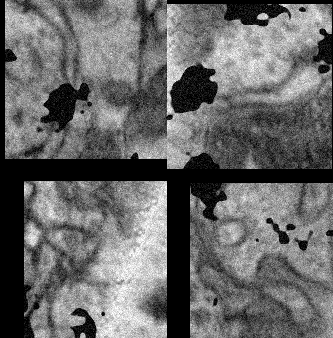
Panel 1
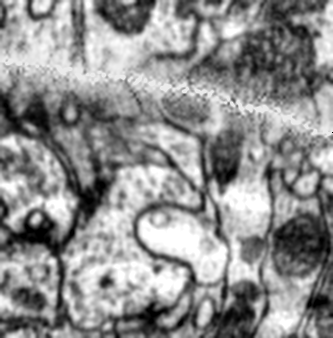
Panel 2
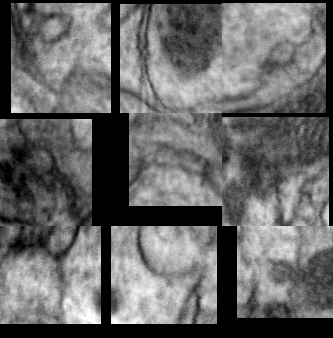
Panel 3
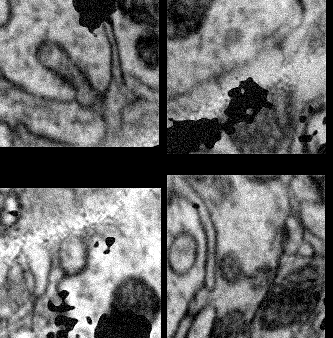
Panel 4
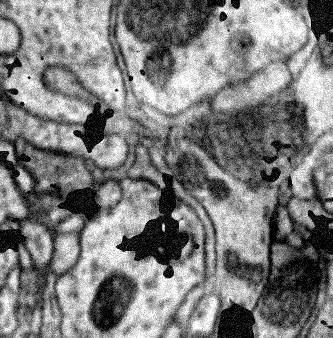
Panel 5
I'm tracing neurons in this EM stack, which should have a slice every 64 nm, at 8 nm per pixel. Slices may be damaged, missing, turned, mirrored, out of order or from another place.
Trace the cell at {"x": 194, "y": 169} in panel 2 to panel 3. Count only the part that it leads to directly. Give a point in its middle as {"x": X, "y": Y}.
{"x": 172, "y": 135}

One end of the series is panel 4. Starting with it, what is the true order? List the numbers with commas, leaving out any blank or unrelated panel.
4, 5, 1, 3, 2

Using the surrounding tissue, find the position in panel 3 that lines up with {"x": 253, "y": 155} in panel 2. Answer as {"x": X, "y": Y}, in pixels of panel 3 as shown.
{"x": 265, "y": 202}

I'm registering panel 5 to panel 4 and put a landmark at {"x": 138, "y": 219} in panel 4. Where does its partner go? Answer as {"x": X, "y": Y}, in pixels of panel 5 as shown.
{"x": 130, "y": 205}

